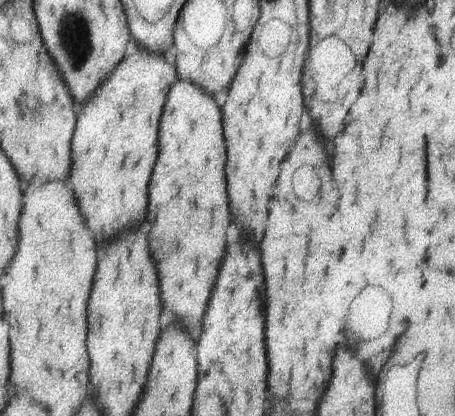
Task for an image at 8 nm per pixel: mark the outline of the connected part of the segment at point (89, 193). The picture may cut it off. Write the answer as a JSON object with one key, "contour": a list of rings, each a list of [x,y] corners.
{"contour":[[[145,48],[139,50],[135,56],[123,59],[111,74],[111,78],[99,88],[99,92],[87,104],[78,108],[79,128],[73,140],[75,168],[71,170],[71,182],[75,192],[79,192],[79,204],[83,204],[87,224],[95,228],[95,240],[109,242],[115,236],[121,236],[127,230],[137,228],[141,222],[145,222],[149,206],[149,182],[155,162],[159,158],[159,122],[167,94],[180,80],[178,70],[163,56]]]}

